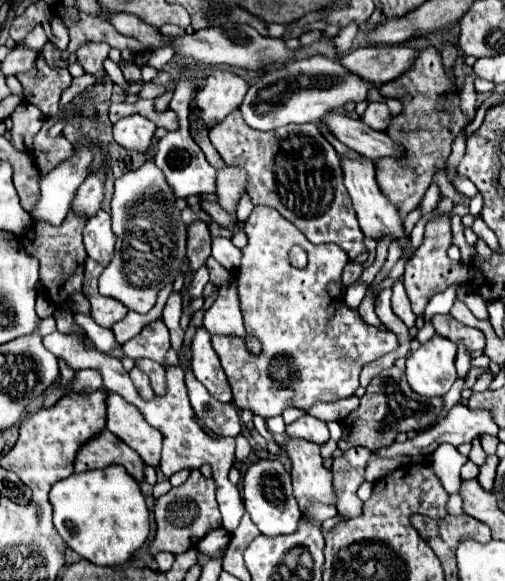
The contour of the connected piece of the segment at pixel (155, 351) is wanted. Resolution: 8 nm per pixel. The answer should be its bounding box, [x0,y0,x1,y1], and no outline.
[124,319,170,365]

